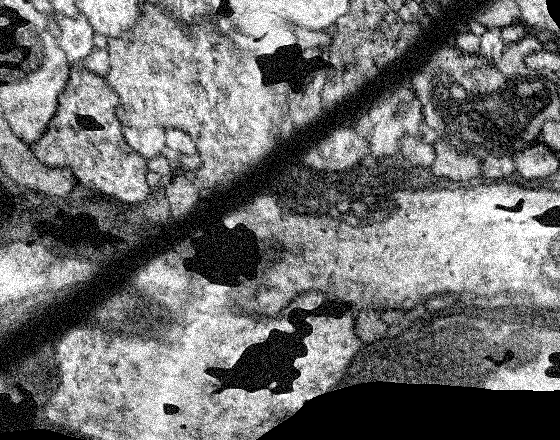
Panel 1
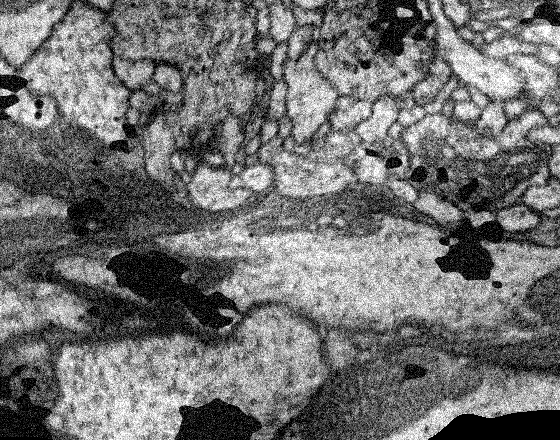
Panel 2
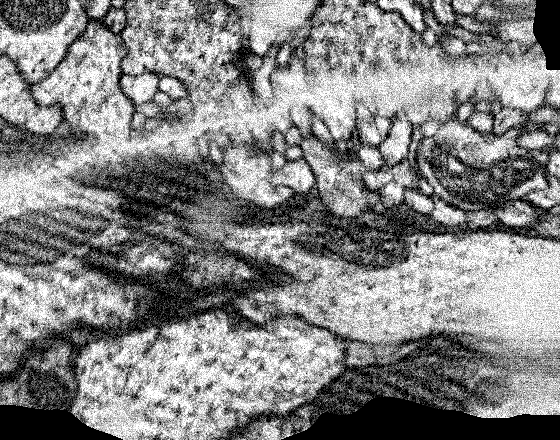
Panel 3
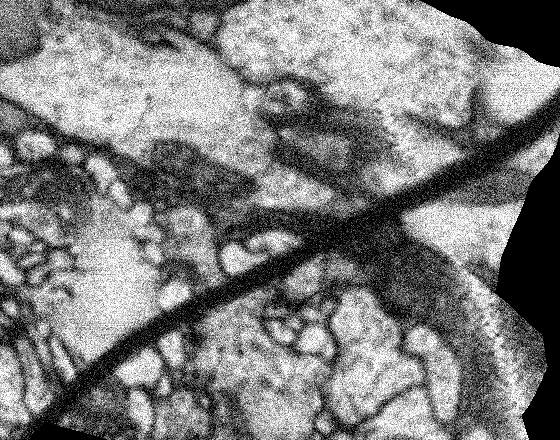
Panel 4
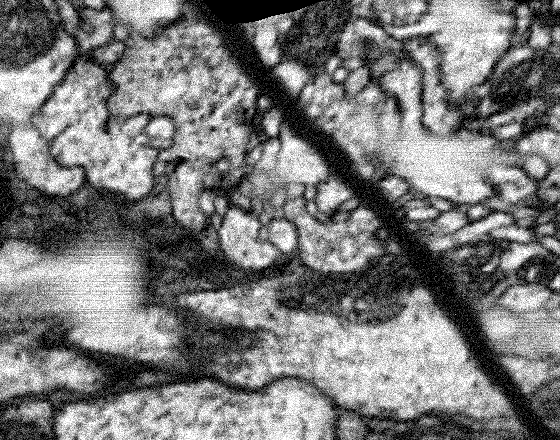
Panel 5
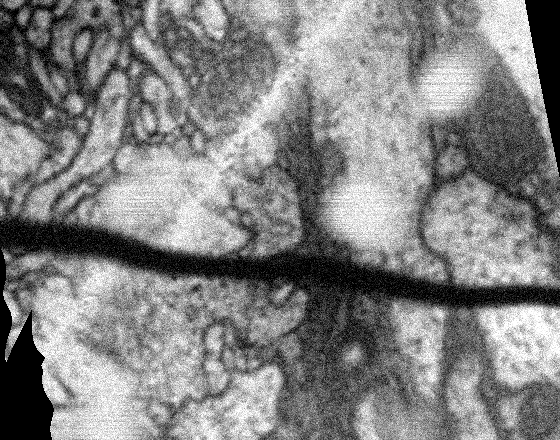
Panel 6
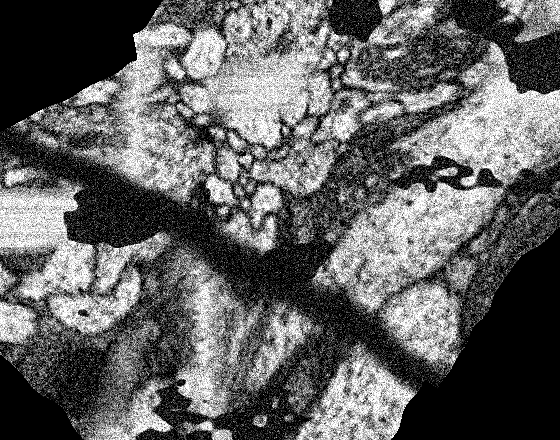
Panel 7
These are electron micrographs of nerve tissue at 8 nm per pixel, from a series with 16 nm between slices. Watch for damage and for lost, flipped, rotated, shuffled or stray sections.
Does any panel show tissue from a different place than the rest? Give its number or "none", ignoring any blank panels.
none

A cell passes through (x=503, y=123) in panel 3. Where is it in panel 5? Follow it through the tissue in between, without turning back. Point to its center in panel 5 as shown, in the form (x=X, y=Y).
(x=453, y=221)

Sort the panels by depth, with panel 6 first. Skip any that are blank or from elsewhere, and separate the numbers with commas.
6, 5, 2, 1, 7, 4, 3

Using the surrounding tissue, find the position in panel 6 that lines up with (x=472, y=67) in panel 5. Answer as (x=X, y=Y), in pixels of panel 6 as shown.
(x=22, y=141)

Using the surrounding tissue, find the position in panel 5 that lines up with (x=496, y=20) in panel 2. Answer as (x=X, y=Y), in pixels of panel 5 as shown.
(x=493, y=127)

